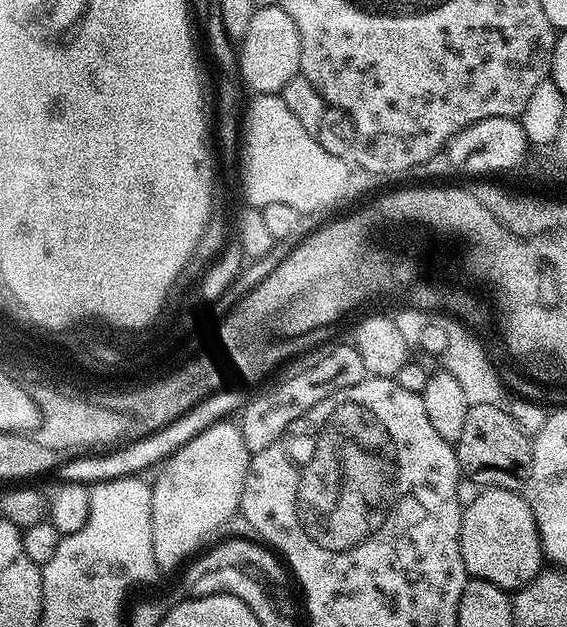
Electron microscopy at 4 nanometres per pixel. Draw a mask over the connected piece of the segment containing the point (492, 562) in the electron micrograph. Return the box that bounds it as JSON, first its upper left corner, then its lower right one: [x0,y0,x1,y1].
[460,488,544,591]

